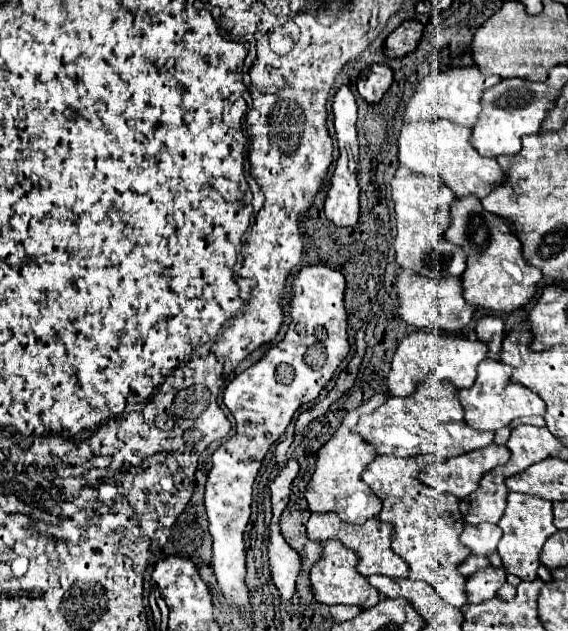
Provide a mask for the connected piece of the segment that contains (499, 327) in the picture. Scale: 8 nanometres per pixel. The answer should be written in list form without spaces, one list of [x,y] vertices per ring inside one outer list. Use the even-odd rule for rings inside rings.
[[[485,314],[477,320],[477,338],[489,342],[489,358],[497,358],[497,352],[501,350],[501,342],[503,342],[503,320],[495,314]]]

